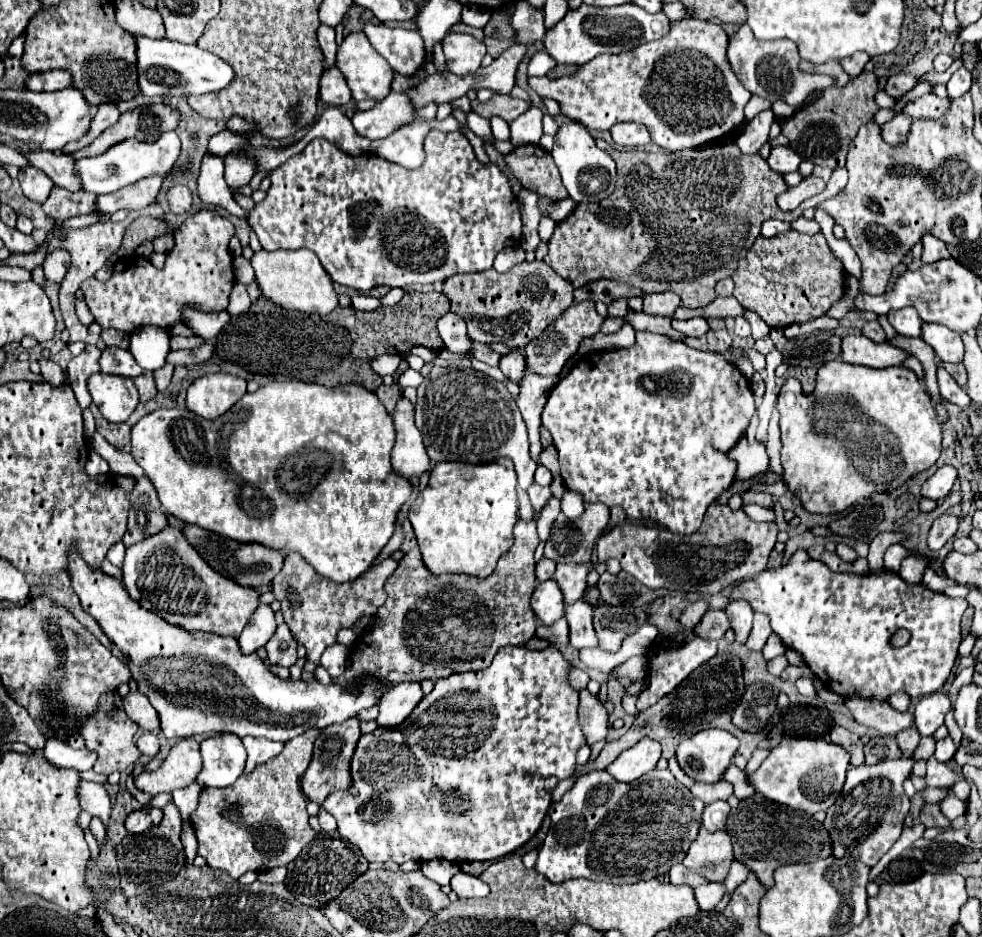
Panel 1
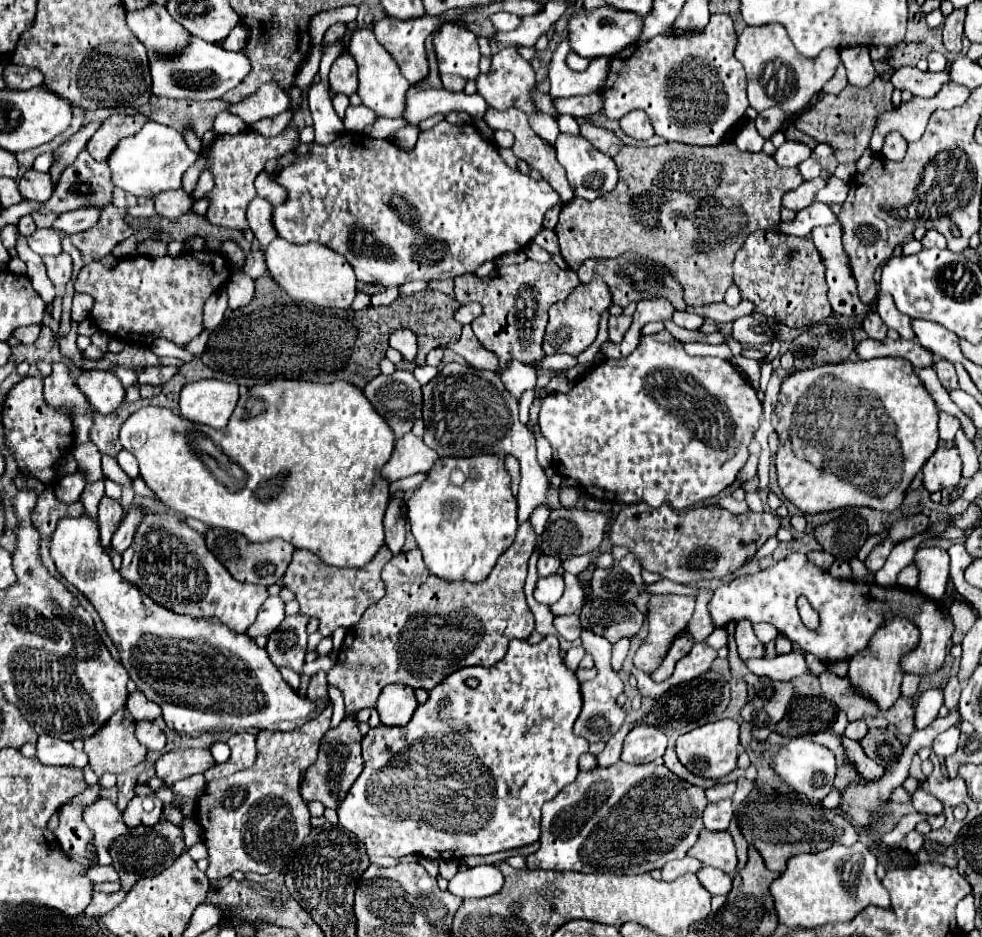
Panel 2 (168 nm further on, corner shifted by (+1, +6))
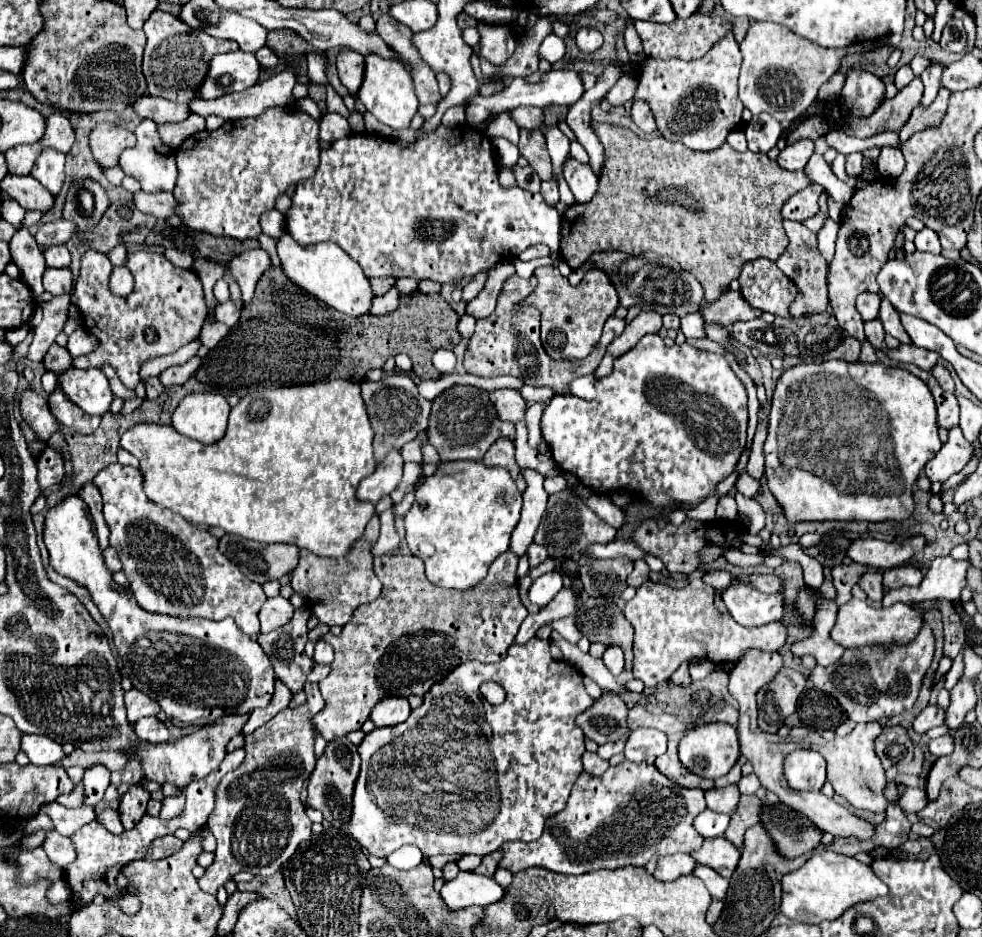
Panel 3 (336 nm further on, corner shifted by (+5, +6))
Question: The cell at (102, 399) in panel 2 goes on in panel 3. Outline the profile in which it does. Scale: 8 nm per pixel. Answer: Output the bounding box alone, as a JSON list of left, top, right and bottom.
[59,368,113,414]

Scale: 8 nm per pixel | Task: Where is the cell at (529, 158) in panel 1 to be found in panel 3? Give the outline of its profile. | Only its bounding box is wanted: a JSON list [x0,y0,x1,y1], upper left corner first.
[519,128,551,180]

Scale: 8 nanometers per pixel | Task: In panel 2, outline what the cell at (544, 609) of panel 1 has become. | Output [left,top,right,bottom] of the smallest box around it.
[535,574,563,604]

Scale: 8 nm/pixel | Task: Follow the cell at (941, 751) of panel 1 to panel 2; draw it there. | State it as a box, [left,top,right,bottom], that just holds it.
[933,726,959,758]

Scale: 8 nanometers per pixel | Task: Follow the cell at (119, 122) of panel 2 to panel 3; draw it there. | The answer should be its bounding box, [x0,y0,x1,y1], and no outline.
[89,122,135,168]

